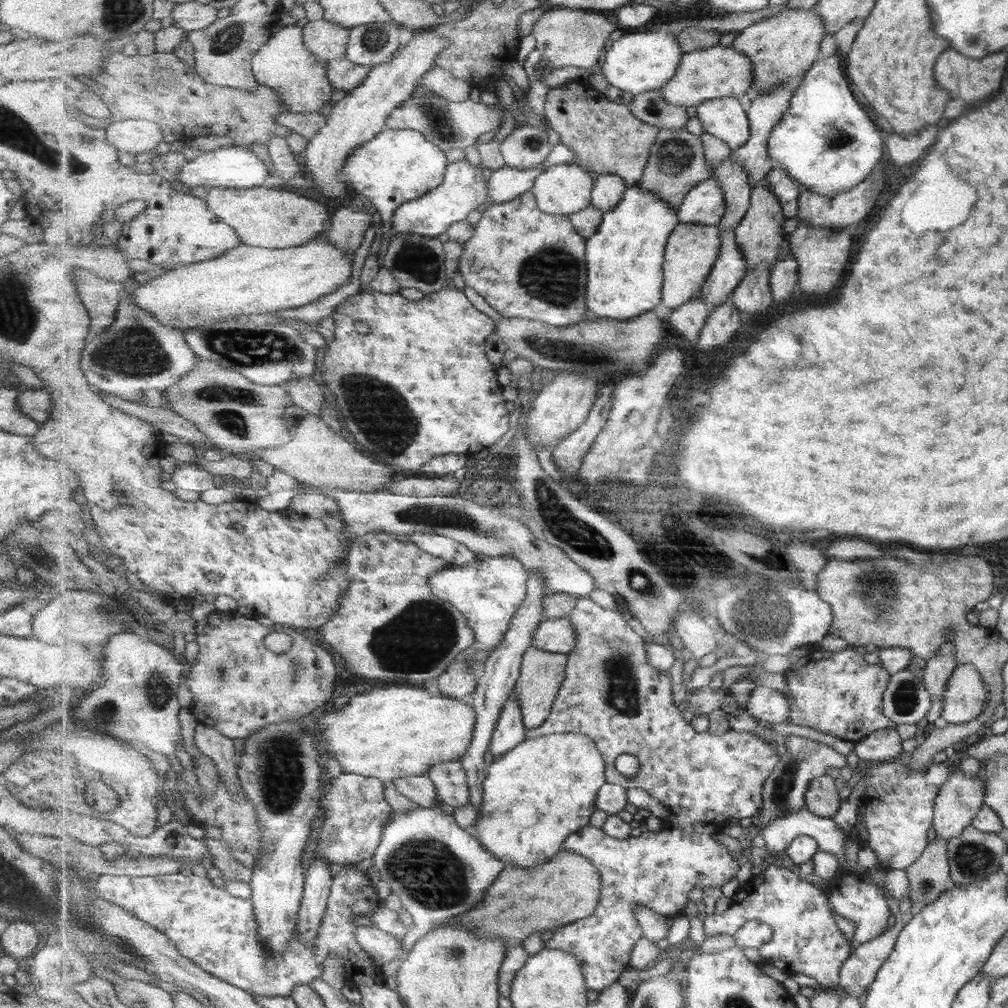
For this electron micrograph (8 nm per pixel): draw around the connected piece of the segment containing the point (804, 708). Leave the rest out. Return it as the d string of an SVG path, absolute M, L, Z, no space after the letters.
M850 647L838 652L814 648L785 672L788 694L792 697L790 723L834 735L852 744L862 740L875 730L881 730L881 728L895 730L897 724L881 713L881 693L885 690L889 676L890 674L882 666L867 664L862 656Z

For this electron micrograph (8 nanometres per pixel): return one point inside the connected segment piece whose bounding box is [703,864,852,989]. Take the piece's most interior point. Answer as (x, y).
(806, 939)

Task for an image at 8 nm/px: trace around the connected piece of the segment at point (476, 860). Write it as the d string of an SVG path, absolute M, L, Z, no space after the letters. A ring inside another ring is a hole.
M420 805L407 814L395 811L371 859L381 880L389 884L413 917L414 926L403 939L407 953L428 932L475 908L507 866L461 828L452 814Z

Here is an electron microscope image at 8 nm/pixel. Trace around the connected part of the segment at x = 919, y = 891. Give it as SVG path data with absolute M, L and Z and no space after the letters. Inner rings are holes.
M935 836L914 861L904 869L909 881L906 896L911 903L929 904L954 886L948 874L946 841L942 838Z

